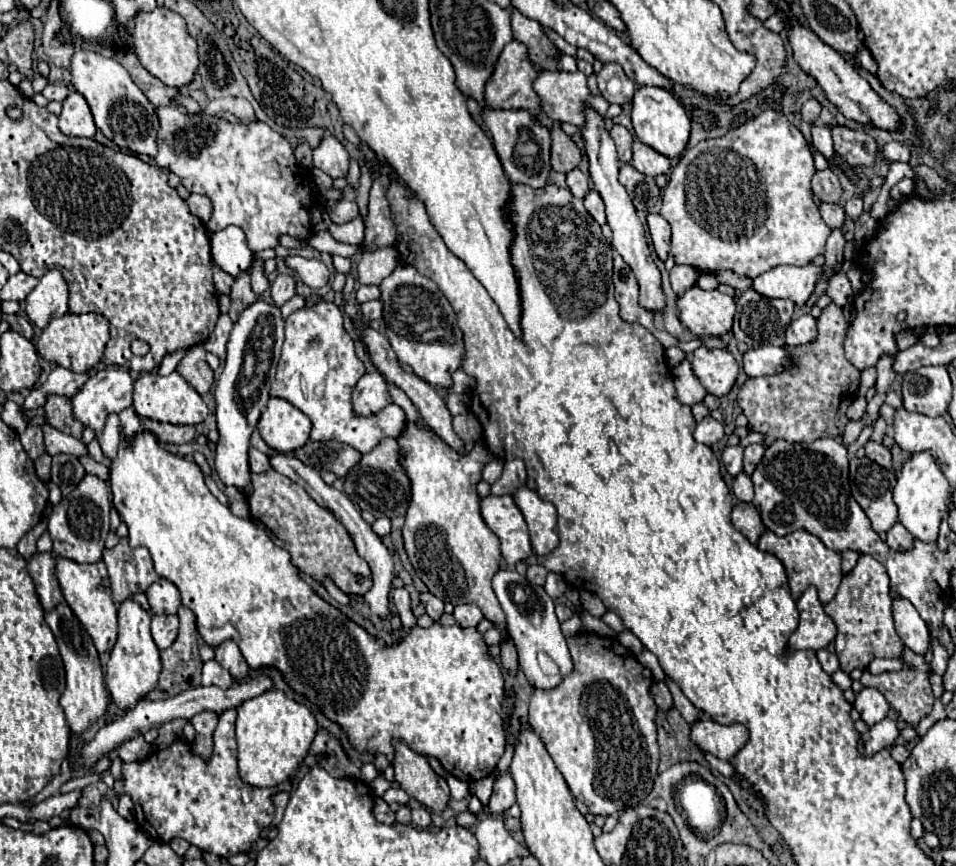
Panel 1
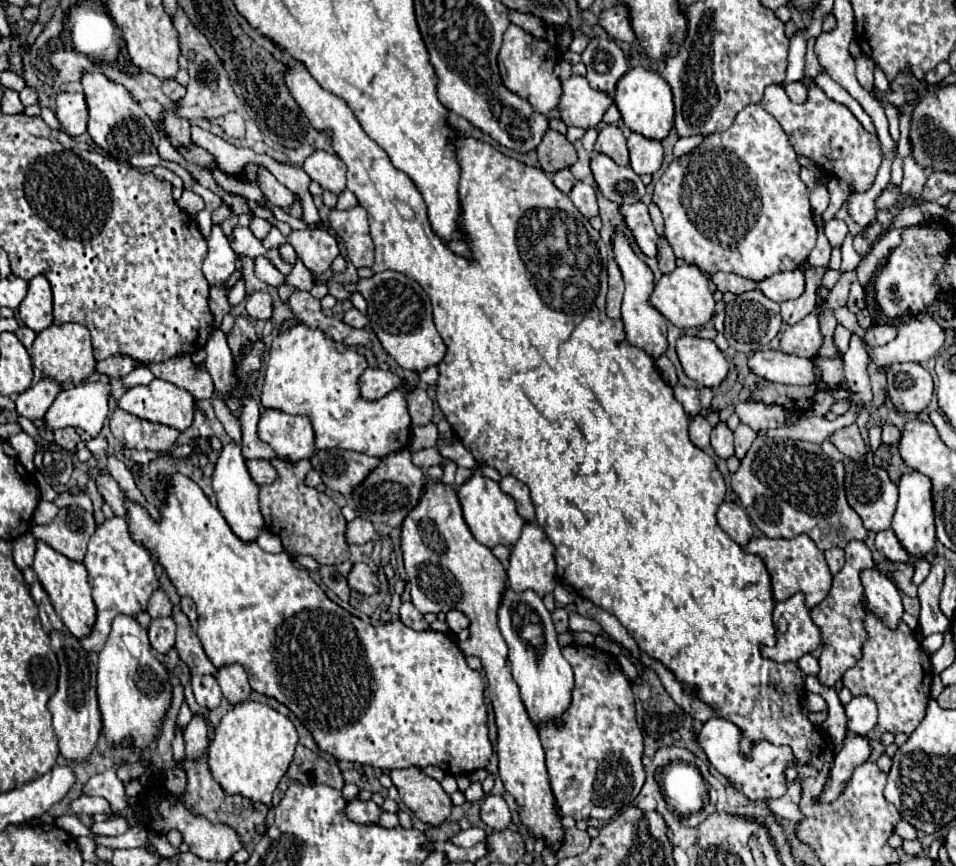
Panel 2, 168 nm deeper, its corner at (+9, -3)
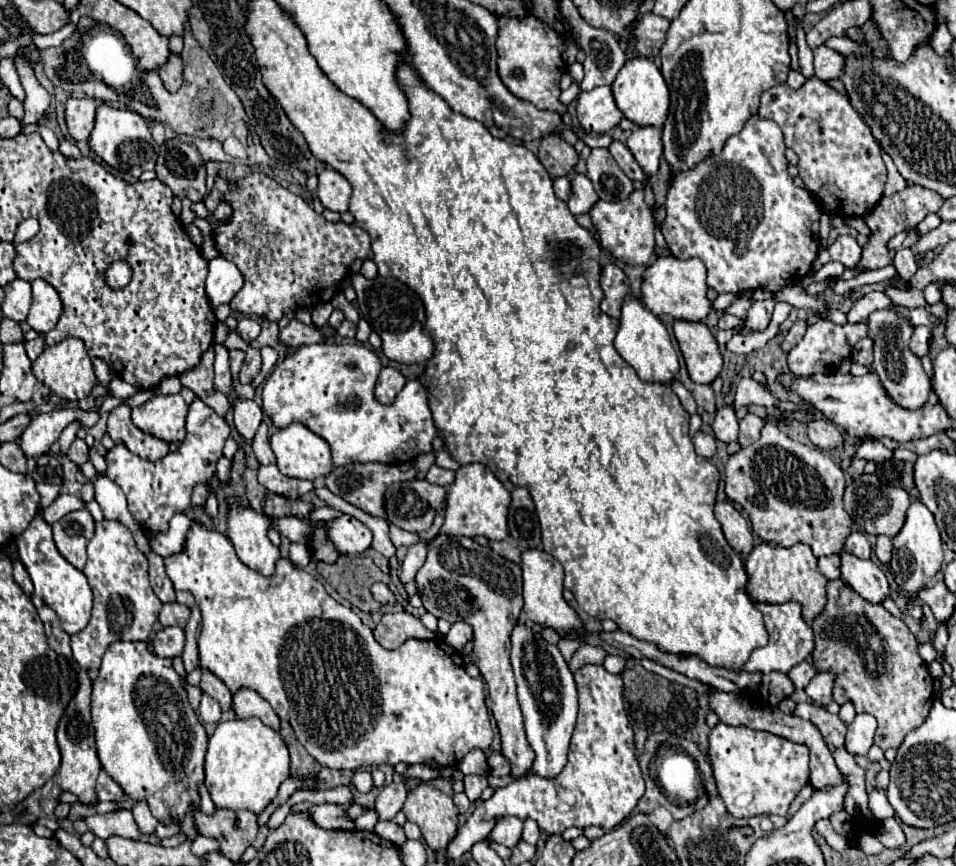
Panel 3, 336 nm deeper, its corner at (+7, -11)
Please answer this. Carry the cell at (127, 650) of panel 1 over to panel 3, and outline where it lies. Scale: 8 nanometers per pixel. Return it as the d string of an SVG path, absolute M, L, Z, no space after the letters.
M123 640L113 642L113 644L107 648L107 652L103 654L103 664L101 664L99 676L97 676L97 680L93 682L91 718L93 718L95 740L97 740L97 754L99 754L101 766L103 766L103 770L125 790L125 794L129 794L133 800L147 800L147 802L149 802L149 808L151 808L151 812L153 812L153 816L155 816L159 822L169 822L173 816L177 816L179 820L183 820L185 812L191 808L191 806L189 806L191 800L195 802L195 810L199 808L197 784L203 782L203 758L205 758L205 750L207 750L207 734L205 734L205 728L203 728L201 720L197 718L197 714L191 710L191 706L189 706L189 702L187 702L187 692L185 692L183 684L179 682L179 676L175 674L173 666L171 666L171 660L153 656L153 654L147 650L147 644L145 644L145 642L123 642Z

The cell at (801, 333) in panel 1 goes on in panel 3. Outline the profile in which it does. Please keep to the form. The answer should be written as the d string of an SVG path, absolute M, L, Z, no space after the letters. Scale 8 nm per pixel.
M817 320L815 324L811 324L807 328L803 340L795 348L791 348L791 352L787 356L789 370L795 376L811 376L817 372L823 372L823 374L837 372L841 360L849 356L849 350L853 348L853 344L857 344L863 336L867 336L867 324L865 322L839 326L839 324L829 322L829 320Z

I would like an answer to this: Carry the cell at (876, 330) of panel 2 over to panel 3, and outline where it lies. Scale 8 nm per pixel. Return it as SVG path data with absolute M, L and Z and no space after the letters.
M861 338L851 352L851 360L857 364L871 364L873 362L873 340L871 338Z

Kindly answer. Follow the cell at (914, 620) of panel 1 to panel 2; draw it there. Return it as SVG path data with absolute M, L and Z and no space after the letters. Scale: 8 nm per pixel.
M875 566L861 570L859 576L867 598L867 608L875 612L889 628L895 628L903 616L903 604L897 586Z

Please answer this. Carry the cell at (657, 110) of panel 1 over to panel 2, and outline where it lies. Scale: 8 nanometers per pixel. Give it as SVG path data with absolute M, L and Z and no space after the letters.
M641 66L629 68L617 82L615 106L619 108L623 122L645 138L663 140L673 128L673 96L669 84L653 70L645 70Z

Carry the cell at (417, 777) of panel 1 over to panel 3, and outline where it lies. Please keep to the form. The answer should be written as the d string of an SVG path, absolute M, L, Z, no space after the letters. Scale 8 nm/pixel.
M417 784L407 792L403 812L415 822L431 850L445 850L457 834L457 806L453 800L429 784Z

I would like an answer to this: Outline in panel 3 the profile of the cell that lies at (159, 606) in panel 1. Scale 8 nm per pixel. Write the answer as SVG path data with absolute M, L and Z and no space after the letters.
M177 602L163 604L163 608L159 612L159 622L163 626L181 626L181 628L185 628L185 624L189 622L189 614L191 614L191 610L183 604L177 604Z

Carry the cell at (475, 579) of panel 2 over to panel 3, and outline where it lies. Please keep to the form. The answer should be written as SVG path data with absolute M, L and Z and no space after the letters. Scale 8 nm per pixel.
M437 534L435 538L427 540L427 560L425 564L419 568L415 582L417 582L417 592L423 600L423 606L427 612L431 612L437 618L443 620L463 620L469 626L473 626L473 650L465 652L461 650L461 658L465 660L465 664L475 664L483 676L483 680L487 682L489 688L489 700L491 700L491 712L493 718L499 726L501 732L501 754L509 760L511 764L511 776L515 778L525 778L529 768L533 766L535 760L535 752L531 750L527 736L525 736L525 728L523 728L523 716L519 710L519 702L517 702L517 694L515 694L515 680L513 680L513 670L511 670L511 662L509 662L509 648L511 642L509 634L511 634L511 626L519 620L521 616L521 608L523 608L523 598L521 598L521 568L519 564L513 564L509 560L503 558L503 564L483 564L485 556L489 558L489 554L485 552L485 548L463 548L461 546L461 538L459 536L447 536L447 534Z

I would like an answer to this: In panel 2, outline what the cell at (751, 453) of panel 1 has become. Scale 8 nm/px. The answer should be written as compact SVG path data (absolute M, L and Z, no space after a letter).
M745 424L737 426L737 430L735 430L735 456L737 458L743 458L747 454L747 450L753 444L755 436L757 434L749 426L745 426Z

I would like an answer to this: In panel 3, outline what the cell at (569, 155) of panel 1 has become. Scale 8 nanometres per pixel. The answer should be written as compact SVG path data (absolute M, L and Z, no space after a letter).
M547 134L539 144L539 162L555 180L559 176L571 174L579 162L579 156L575 148L567 144L559 134Z

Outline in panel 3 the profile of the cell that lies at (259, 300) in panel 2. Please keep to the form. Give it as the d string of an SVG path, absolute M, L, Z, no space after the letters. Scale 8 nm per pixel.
M245 316L245 318L241 318L239 324L237 324L237 332L241 334L241 338L243 338L245 342L251 342L251 340L255 340L255 338L261 334L261 326L259 326L259 322L257 322L255 318Z

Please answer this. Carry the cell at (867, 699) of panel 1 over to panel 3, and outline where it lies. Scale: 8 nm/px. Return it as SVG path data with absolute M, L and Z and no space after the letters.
M857 714L847 726L845 748L849 754L867 754L873 746L873 736L877 730L877 720L871 714Z

